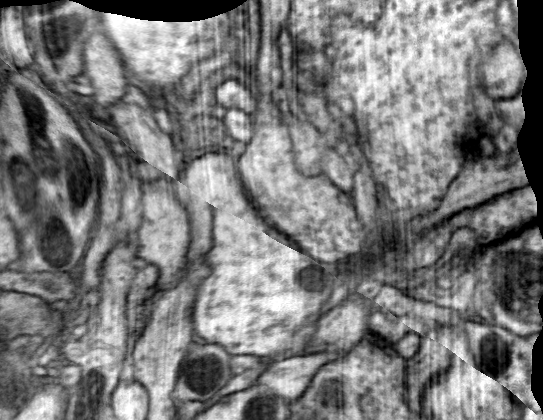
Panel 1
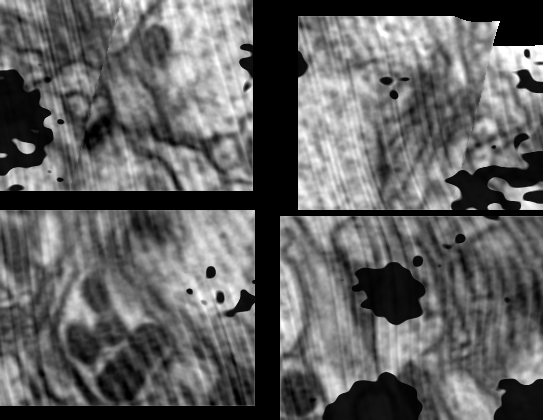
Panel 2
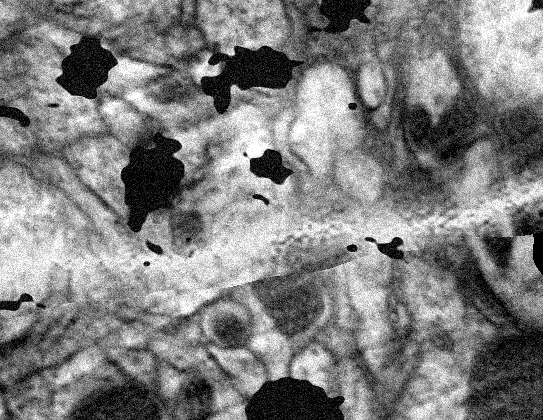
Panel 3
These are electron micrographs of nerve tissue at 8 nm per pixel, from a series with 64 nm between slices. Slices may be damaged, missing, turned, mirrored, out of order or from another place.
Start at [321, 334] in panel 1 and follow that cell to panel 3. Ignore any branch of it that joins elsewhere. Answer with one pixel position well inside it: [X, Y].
[155, 232]

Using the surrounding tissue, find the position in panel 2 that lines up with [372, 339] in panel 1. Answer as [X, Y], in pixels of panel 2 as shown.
[108, 125]

